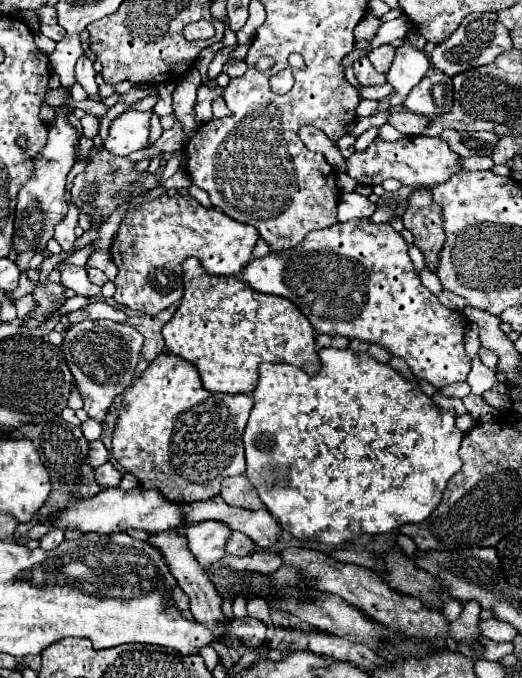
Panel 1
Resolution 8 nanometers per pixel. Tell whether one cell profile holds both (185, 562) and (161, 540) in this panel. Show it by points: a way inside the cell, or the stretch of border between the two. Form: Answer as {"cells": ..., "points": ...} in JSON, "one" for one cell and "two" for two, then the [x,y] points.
{"cells":"one","points":[[173,547]]}

